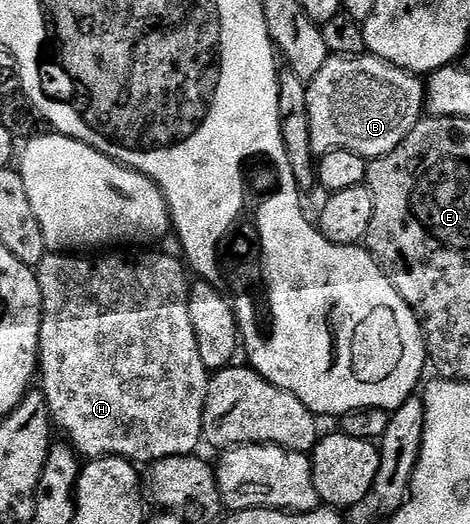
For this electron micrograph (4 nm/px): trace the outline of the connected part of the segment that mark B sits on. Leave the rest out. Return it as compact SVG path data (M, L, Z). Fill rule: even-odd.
M367 53L355 57L330 57L318 77L307 84L306 109L310 117L310 145L313 156L319 157L346 149L350 153L358 153L366 160L374 160L388 155L410 134L425 114L423 78L413 72L404 71L393 63L385 63Z

